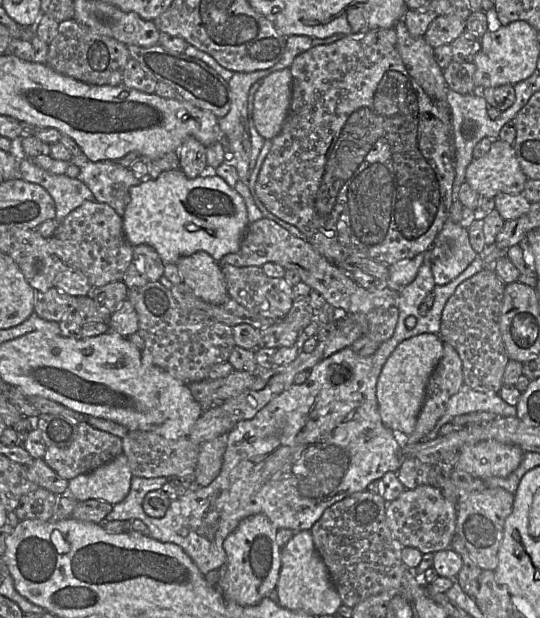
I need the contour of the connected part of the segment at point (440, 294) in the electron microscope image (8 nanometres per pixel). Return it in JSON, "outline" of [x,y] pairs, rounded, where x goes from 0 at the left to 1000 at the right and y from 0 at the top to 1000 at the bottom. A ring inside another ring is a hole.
{"outline":[[[830,354],[820,364],[817,374],[809,380],[806,390],[793,406],[787,409],[787,419],[776,439],[772,442],[770,450],[756,461],[746,464],[741,469],[739,481],[733,487],[731,495],[739,502],[739,516],[733,526],[733,532],[726,542],[726,545],[704,557],[698,568],[680,578],[669,578],[661,574],[648,561],[637,563],[596,586],[583,591],[574,599],[574,607],[570,613],[559,621],[541,621],[533,629],[526,631],[522,636],[507,642],[502,649],[496,650],[476,670],[461,680],[448,680],[437,684],[437,688],[420,701],[419,704],[419,727],[413,739],[411,757],[404,770],[381,788],[370,788],[363,783],[352,783],[352,791],[343,801],[330,803],[324,809],[320,809],[306,833],[298,838],[285,838],[272,833],[263,820],[265,807],[269,801],[285,793],[294,793],[300,786],[313,777],[307,772],[289,772],[289,773],[265,773],[246,770],[243,775],[243,786],[237,801],[220,814],[209,819],[207,827],[194,837],[193,843],[211,843],[211,841],[261,841],[276,856],[278,869],[293,874],[296,877],[315,877],[328,880],[333,883],[356,905],[361,914],[367,917],[369,924],[381,930],[385,926],[393,922],[404,922],[420,906],[420,898],[413,885],[413,879],[417,871],[441,851],[446,841],[452,838],[472,833],[472,832],[489,832],[498,843],[506,848],[506,851],[513,856],[537,856],[544,862],[556,861],[561,858],[576,858],[580,850],[596,837],[596,832],[604,824],[619,817],[620,814],[639,807],[641,804],[680,793],[683,783],[691,778],[704,777],[717,764],[731,764],[735,765],[744,748],[746,748],[746,735],[744,735],[744,710],[731,706],[731,701],[717,693],[707,683],[700,647],[698,647],[698,620],[709,592],[713,591],[717,581],[733,565],[733,561],[746,553],[748,550],[759,549],[770,542],[785,540],[785,539],[800,539],[807,542],[815,542],[817,531],[817,515],[820,508],[820,502],[824,492],[830,484],[843,472],[844,466],[867,450],[878,447],[893,435],[904,432],[889,417],[887,411],[883,411],[870,395],[869,375],[865,371],[857,369],[850,361],[843,361],[837,356]],[[802,472],[806,479],[806,485],[802,495],[793,503],[789,511],[780,511],[776,508],[776,495],[785,490],[787,481]],[[757,511],[767,511],[772,518],[770,526],[763,532],[756,532],[750,518]]]}

